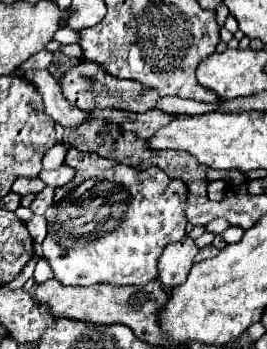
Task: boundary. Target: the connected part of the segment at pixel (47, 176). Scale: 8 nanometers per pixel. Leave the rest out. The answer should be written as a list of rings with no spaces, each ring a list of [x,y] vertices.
[[[62,164],[62,166],[56,168],[56,170],[42,170],[42,172],[38,174],[38,178],[42,178],[42,180],[46,182],[46,186],[54,186],[54,188],[68,184],[74,176],[76,176],[76,170],[70,168],[68,164]]]

